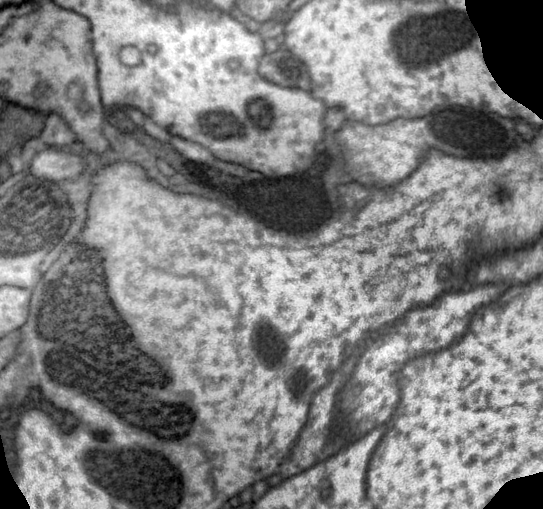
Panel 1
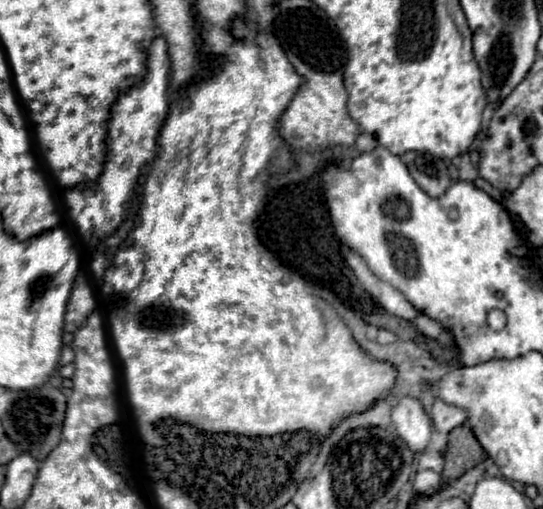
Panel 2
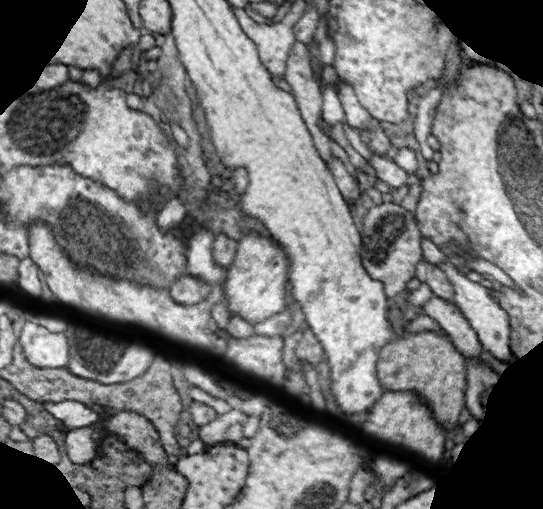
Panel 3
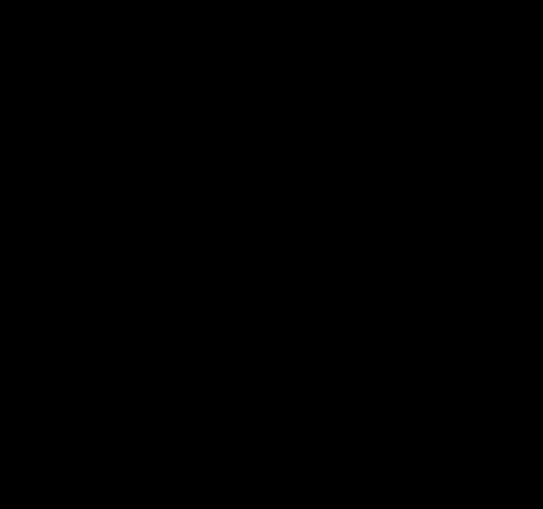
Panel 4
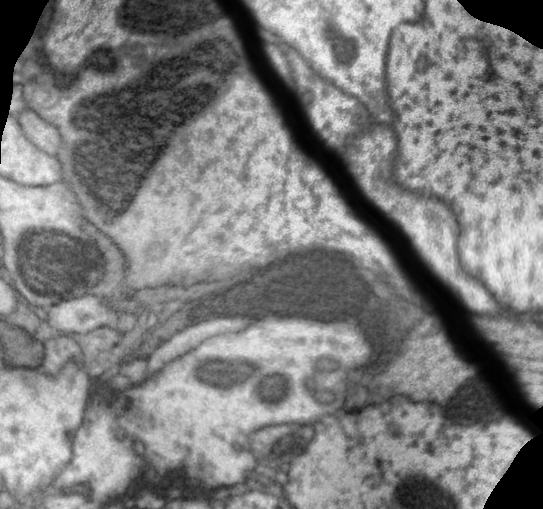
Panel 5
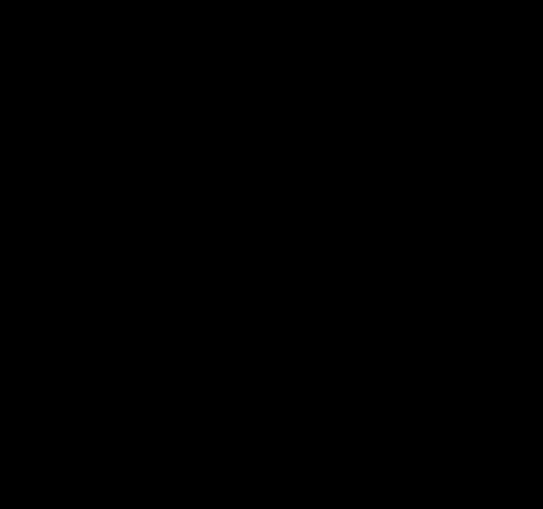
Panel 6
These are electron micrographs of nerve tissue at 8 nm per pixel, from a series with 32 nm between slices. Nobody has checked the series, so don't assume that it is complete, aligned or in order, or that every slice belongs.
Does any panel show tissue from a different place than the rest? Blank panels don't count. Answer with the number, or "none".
3

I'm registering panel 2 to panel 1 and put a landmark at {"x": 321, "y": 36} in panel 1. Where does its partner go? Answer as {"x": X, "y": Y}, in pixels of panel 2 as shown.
{"x": 444, "y": 124}

